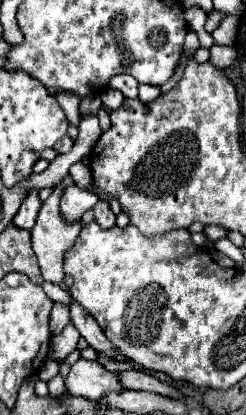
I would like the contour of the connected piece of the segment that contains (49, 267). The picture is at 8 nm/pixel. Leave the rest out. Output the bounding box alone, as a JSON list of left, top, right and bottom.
[32,176,82,284]

